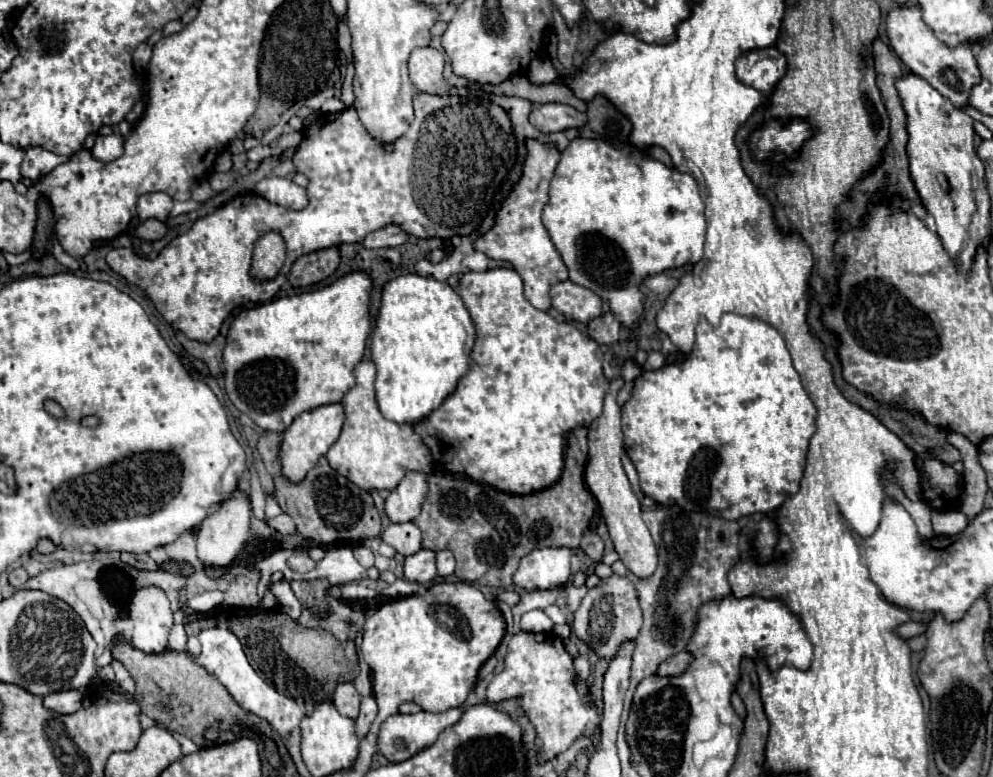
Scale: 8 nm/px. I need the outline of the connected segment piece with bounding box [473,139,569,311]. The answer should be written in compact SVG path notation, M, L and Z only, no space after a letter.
M527 139L525 147L527 147L527 155L523 161L523 171L521 171L521 179L517 181L517 187L513 187L513 191L509 191L509 195L505 197L505 203L501 203L501 211L497 211L495 225L485 235L475 239L473 247L475 251L481 251L491 259L509 261L523 277L525 297L529 299L529 303L541 311L549 311L551 285L555 285L557 281L565 281L569 277L559 251L551 243L549 233L547 229L543 229L541 223L543 207L549 201L549 183L561 159L561 151L555 147L555 143L539 141L539 139Z

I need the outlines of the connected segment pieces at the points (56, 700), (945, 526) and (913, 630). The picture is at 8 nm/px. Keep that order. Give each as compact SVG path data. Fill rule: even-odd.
M73 689L73 691L55 691L55 693L49 693L45 697L45 707L57 711L57 713L63 713L63 715L69 715L69 713L75 713L81 709L81 691Z
M935 513L931 515L935 535L957 535L967 527L963 513Z
M907 621L907 623L901 623L895 627L895 633L903 639L911 639L911 637L917 637L921 633L925 633L927 629L927 623L917 623L917 621Z

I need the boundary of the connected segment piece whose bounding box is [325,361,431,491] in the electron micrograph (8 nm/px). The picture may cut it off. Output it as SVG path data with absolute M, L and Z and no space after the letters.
M361 361L353 369L357 385L343 397L341 405L345 407L345 423L341 437L337 443L327 451L329 465L339 473L345 475L351 483L361 489L395 489L401 477L407 471L431 471L431 455L421 439L415 435L413 427L407 423L393 423L379 413L375 401L375 365L371 361Z

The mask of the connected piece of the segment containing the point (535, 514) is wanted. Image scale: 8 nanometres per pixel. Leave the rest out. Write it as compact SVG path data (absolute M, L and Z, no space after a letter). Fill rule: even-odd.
M581 427L569 435L567 449L565 449L565 469L559 481L553 487L547 487L531 495L501 493L495 487L481 485L481 483L455 477L455 475L431 475L427 501L423 503L421 515L413 519L413 523L423 533L423 547L433 549L433 551L441 551L441 549L453 551L457 559L455 575L461 581L467 581L473 585L489 585L489 587L509 587L519 559L537 547L577 549L597 507L597 501L593 499L591 491L585 487L583 473L587 465L587 453L581 449L577 433L587 433L587 429Z

